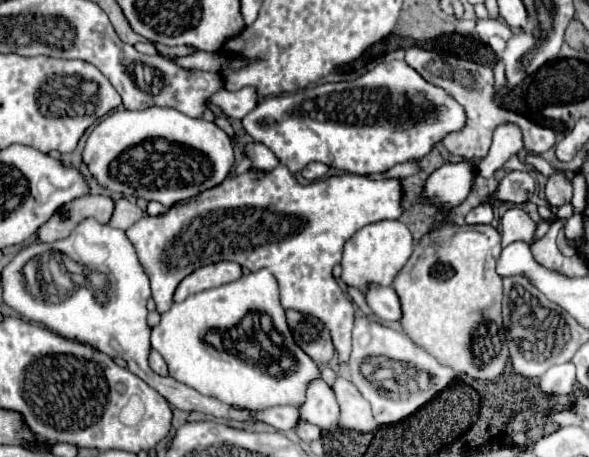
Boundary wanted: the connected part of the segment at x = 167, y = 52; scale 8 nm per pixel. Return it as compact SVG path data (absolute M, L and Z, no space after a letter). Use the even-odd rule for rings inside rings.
M153 43L157 47L157 53L169 61L175 61L177 57L183 57L183 55L191 55L195 53L193 47L167 47L167 45L161 45L161 43Z

